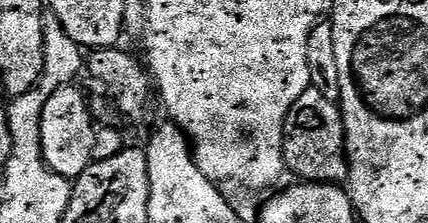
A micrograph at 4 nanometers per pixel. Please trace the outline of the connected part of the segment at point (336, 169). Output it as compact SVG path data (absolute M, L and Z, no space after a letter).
M309 87L291 105L283 133L285 170L306 183L344 184L349 178L349 158L345 155L345 126L338 104L327 101L319 89Z

